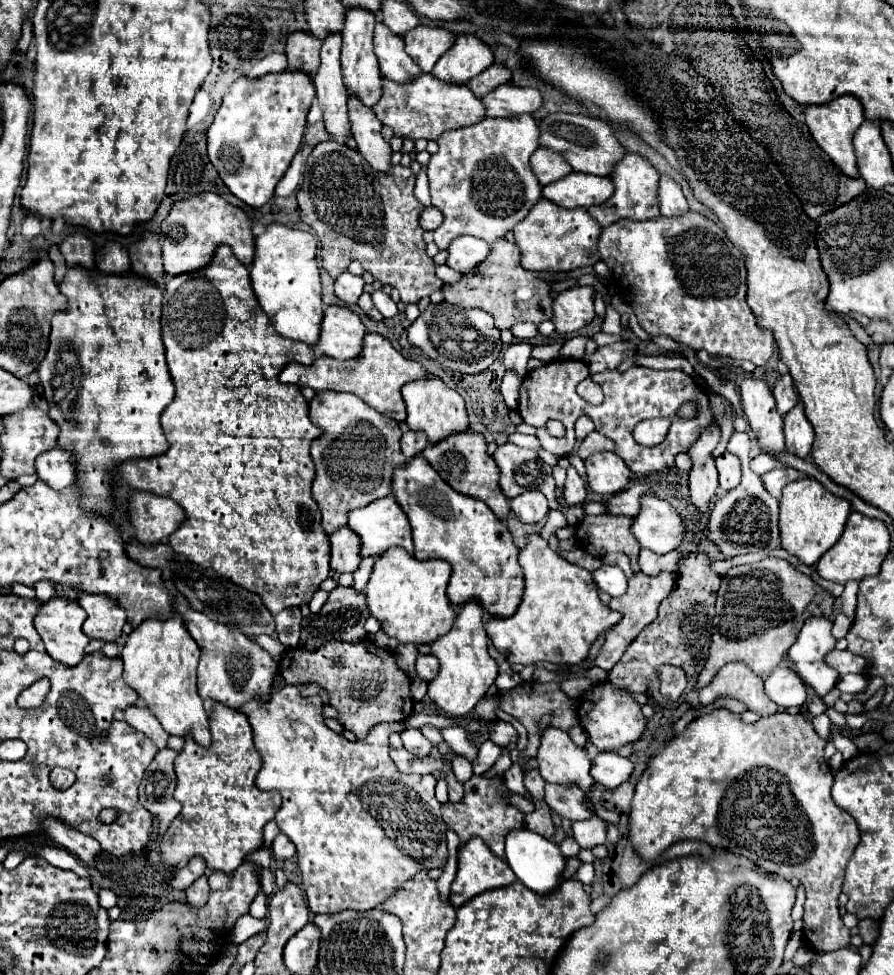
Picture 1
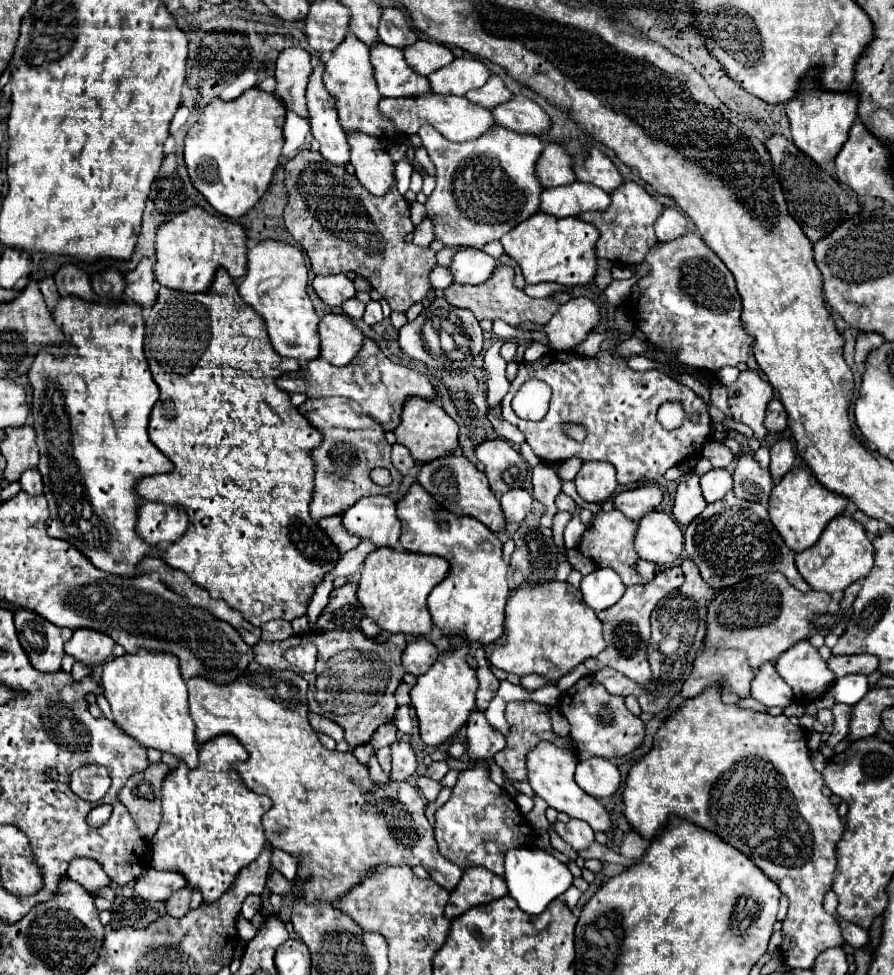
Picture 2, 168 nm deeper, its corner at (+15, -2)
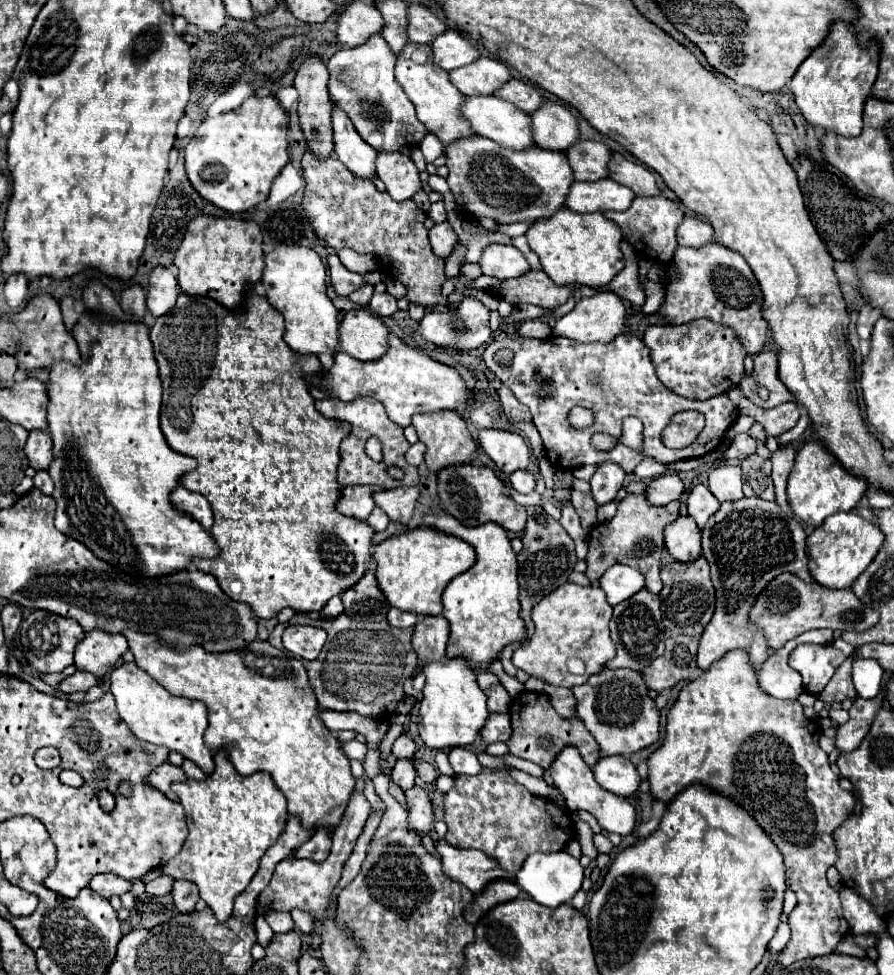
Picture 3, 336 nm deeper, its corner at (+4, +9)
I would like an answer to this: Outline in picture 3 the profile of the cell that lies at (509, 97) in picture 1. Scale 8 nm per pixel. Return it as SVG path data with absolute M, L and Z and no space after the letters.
M546 100L532 118L534 140L544 150L566 152L578 142L578 120L562 104Z

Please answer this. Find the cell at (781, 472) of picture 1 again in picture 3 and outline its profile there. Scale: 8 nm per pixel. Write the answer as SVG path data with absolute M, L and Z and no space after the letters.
M752 454L752 456L742 460L742 478L744 478L744 482L748 482L752 486L756 496L766 498L766 500L772 500L772 490L774 490L770 472L772 472L772 462L764 460L758 454Z

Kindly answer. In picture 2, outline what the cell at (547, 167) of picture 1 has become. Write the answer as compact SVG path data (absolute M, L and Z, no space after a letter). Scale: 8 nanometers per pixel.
M549 143L535 163L535 175L543 187L557 187L575 181L571 157L555 143Z

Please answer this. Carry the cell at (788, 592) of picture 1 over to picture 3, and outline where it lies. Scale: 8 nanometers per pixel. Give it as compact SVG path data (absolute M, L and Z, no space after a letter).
M780 574L780 578L774 578L764 590L764 594L758 596L756 606L750 614L752 622L760 626L766 634L768 646L778 650L788 640L800 636L802 632L808 632L812 628L830 628L830 630L868 630L878 622L878 612L860 602L850 588L844 590L830 590L816 582L806 584L804 580L792 576L792 574Z

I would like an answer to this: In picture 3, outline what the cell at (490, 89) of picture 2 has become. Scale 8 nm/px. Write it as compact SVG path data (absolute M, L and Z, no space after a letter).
M512 78L508 82L508 86L502 86L496 92L496 96L512 102L516 108L520 108L526 114L534 114L540 108L540 104L544 102L542 94L534 86L522 82L522 80L516 80L516 78Z

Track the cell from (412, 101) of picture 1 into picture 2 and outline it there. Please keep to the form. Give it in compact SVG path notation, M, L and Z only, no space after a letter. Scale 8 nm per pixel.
M427 93L427 95L417 95L417 97L383 97L379 101L379 111L403 133L415 135L421 125L431 125L435 127L443 137L449 141L469 141L473 137L479 137L493 125L491 111L467 101L465 97L457 95L437 95L437 93Z

